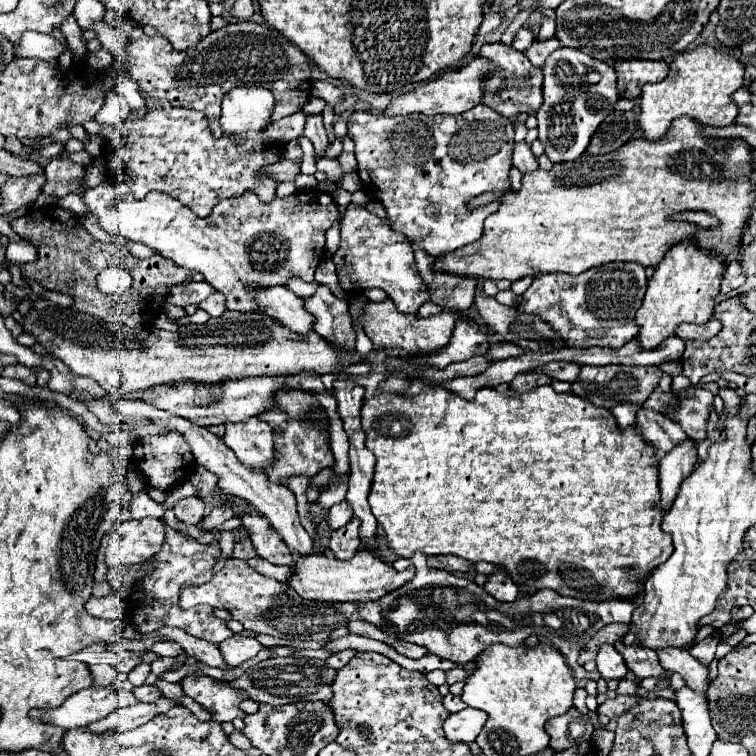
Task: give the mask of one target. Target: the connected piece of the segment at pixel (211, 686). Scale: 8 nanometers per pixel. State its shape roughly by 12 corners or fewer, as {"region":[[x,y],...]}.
{"region":[[195,671],[179,681],[213,721],[245,717],[247,691]]}

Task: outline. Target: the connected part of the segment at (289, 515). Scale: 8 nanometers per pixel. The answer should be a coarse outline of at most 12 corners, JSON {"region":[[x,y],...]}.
{"region":[[117,399],[123,417],[183,433],[219,489],[257,507],[297,557],[313,541],[289,487],[245,467],[223,439],[139,399]]}

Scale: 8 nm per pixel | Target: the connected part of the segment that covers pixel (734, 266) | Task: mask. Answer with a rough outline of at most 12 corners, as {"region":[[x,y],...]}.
{"region":[[737,261],[727,265],[721,279],[721,293],[731,293],[743,285],[741,265]]}

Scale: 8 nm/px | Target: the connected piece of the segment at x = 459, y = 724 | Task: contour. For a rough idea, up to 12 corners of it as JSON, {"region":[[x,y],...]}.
{"region":[[467,707],[451,713],[443,729],[449,741],[469,743],[487,713]]}

